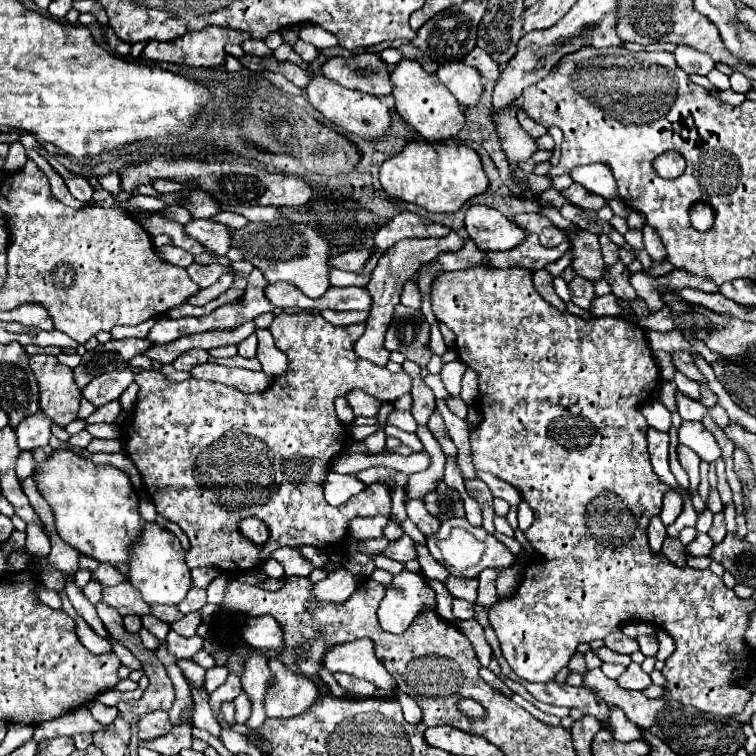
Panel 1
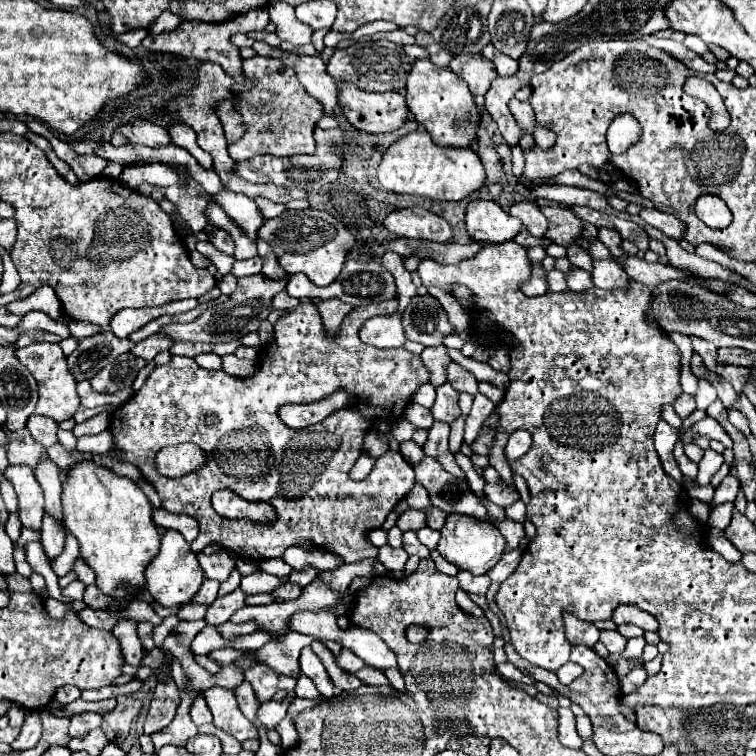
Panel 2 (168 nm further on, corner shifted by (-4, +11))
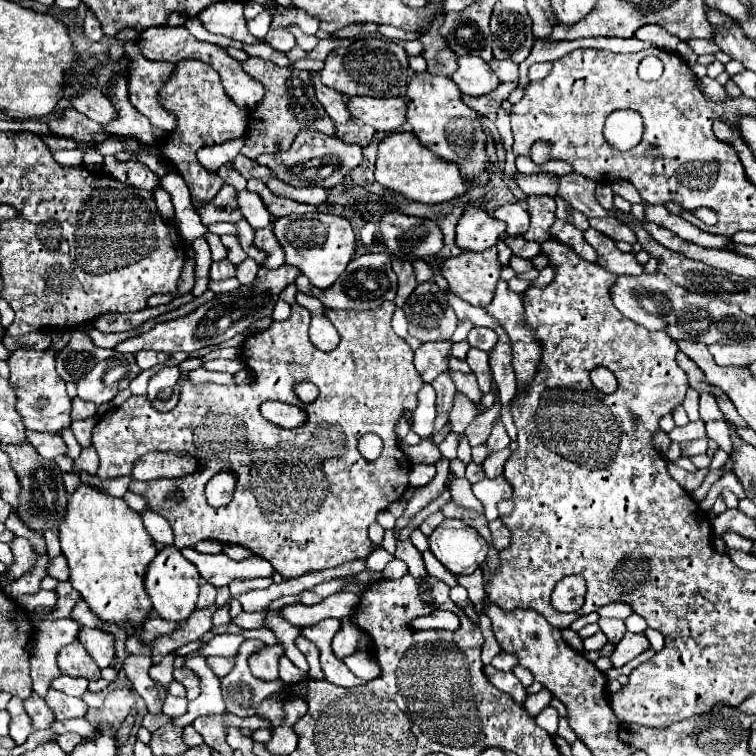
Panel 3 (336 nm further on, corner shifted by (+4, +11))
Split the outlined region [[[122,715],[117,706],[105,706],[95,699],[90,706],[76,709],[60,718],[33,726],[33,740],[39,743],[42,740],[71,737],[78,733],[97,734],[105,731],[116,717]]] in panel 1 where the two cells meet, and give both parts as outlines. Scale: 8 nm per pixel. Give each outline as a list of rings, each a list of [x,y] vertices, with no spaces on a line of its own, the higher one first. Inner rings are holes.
[[[95,699],[95,701],[90,704],[89,709],[92,717],[97,720],[97,722],[105,724],[106,727],[108,727],[116,717],[121,717],[123,715],[119,712],[117,706],[105,706],[98,699]]]
[[[89,706],[68,712],[60,718],[42,722],[33,728],[33,740],[36,743],[52,738],[71,737],[78,733],[97,734],[107,729],[105,724],[97,722],[92,717]]]

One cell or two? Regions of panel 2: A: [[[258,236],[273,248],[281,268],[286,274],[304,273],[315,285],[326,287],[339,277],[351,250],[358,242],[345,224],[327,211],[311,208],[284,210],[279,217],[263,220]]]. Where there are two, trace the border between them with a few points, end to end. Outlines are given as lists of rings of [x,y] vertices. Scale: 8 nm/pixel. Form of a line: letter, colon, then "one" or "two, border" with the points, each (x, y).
A: one

